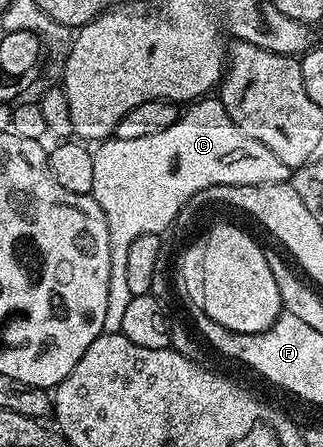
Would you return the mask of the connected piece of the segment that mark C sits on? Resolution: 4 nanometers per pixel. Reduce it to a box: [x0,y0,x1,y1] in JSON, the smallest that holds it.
[91,96,291,334]

